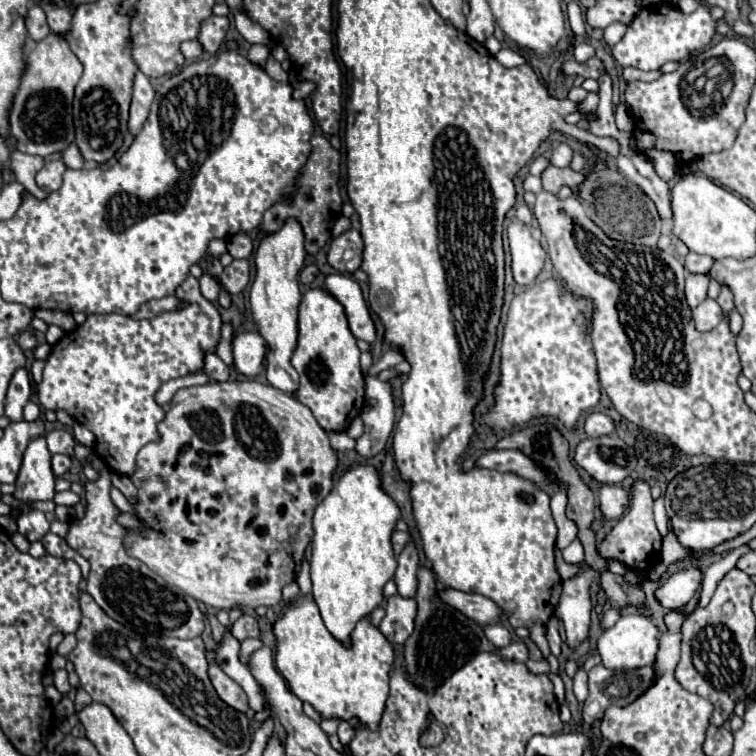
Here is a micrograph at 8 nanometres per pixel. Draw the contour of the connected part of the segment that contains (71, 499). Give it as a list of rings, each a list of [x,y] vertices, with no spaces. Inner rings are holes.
[[[58,491],[56,495],[54,495],[54,503],[56,505],[68,505],[68,507],[72,507],[72,505],[76,505],[80,501],[80,497],[76,495],[76,493],[72,493],[72,491]]]

